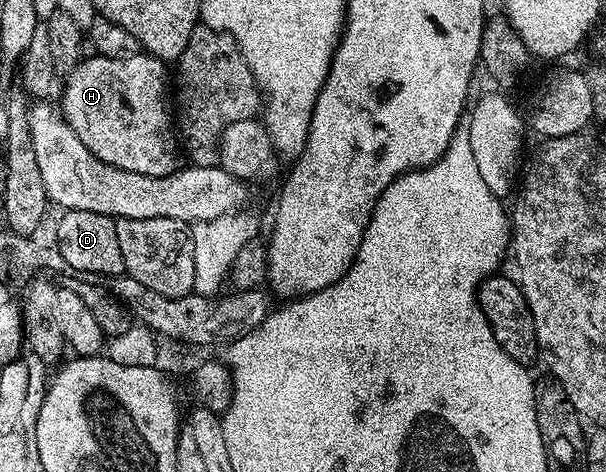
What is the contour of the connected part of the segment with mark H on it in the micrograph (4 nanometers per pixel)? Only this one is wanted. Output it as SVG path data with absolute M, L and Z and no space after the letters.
M140 51L137 55L133 55L129 59L109 59L108 57L100 57L98 55L88 56L80 61L78 67L73 72L66 74L64 83L61 85L61 93L63 89L63 105L61 104L61 112L63 118L69 123L69 127L73 129L77 135L77 139L81 139L81 143L85 143L85 147L89 147L89 151L97 159L104 161L106 165L112 165L118 169L125 171L133 171L137 175L149 175L150 177L168 177L171 173L176 172L180 168L181 162L181 145L177 140L177 125L173 120L173 105L169 100L169 69L164 62L158 57L152 57L146 51Z

